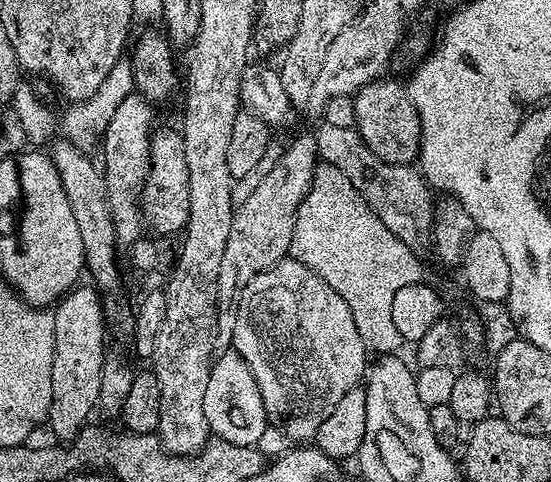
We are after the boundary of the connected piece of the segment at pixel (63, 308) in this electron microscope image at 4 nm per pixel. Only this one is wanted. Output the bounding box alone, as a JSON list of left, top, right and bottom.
[48,283,108,443]

